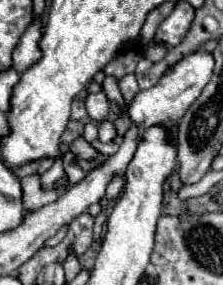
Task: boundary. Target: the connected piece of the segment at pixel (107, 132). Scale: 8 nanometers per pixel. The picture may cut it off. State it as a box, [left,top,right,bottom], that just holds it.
[98,120,118,142]

